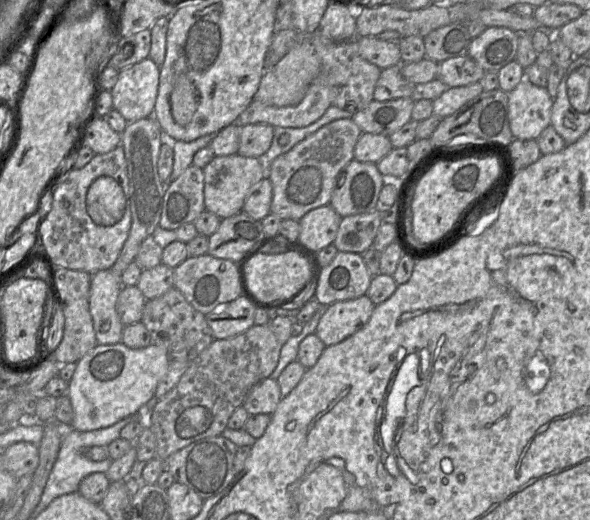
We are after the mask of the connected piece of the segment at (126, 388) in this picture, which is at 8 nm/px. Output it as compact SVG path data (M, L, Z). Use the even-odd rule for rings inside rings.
M123 343L96 345L77 362L68 384L67 396L74 411L71 429L98 430L143 412L145 404L155 396L157 385L166 375L169 363L165 348L154 344L141 349L132 349Z

